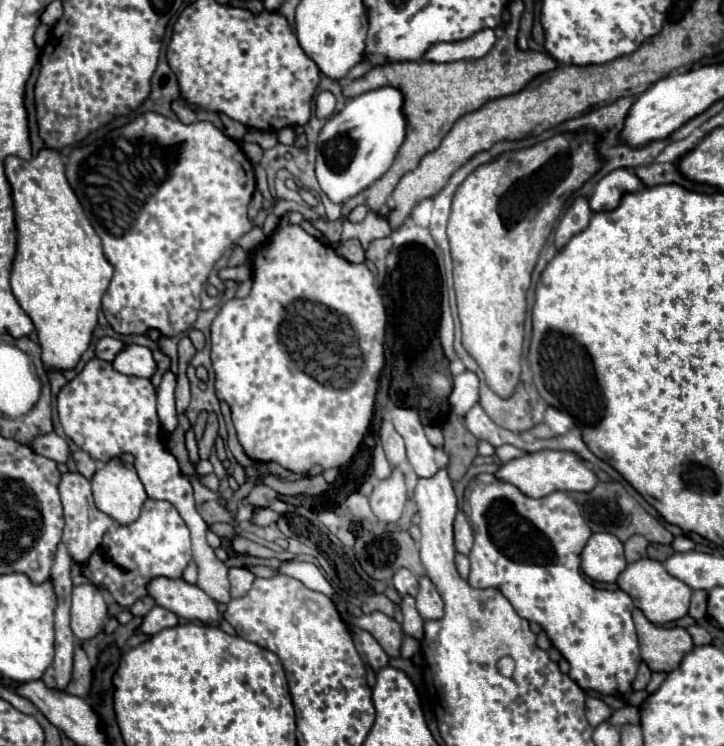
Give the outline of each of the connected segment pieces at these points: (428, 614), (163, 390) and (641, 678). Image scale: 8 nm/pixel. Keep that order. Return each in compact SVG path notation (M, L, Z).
M427 576L419 578L419 594L417 594L417 610L423 620L439 620L443 616L443 600Z
M167 372L163 376L159 392L157 392L157 414L159 414L161 426L167 432L175 432L175 428L177 428L177 412L175 412L173 390L175 390L175 376L171 372Z
M641 662L641 664L639 664L637 678L635 678L635 682L633 682L633 690L645 690L645 686L649 684L649 680L651 680L651 670L647 668L645 662Z

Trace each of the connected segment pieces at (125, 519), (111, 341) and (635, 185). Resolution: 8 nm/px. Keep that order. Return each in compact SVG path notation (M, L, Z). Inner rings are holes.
M111 458L107 464L103 464L95 476L91 478L91 486L93 486L93 498L95 498L95 506L109 514L115 522L119 524L131 524L139 518L141 514L141 506L147 500L145 488L135 472L135 468L125 466L125 462L121 458Z
M101 338L95 346L95 356L101 358L101 360L107 360L111 362L119 350L123 350L123 342L121 340L115 340L115 338Z
M615 170L599 180L599 184L595 186L595 190L589 198L589 208L591 208L591 212L615 210L623 198L623 194L639 192L641 188L643 188L643 184L633 174L633 170Z

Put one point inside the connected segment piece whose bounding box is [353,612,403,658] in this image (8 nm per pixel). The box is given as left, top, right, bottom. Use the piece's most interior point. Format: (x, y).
(387, 632)

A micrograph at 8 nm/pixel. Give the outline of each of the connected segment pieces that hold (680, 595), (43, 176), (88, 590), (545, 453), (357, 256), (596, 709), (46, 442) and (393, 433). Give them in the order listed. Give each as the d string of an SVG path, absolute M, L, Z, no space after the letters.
M641 558L641 560L629 564L621 572L621 576L617 578L617 586L633 598L635 606L653 624L667 624L667 622L675 622L675 620L683 618L687 614L689 598L691 598L691 592L693 592L687 584L683 584L681 580L667 574L667 570L661 566L661 562L651 560L651 558Z
M41 148L37 152L37 156L33 156L31 160L23 160L23 158L17 158L17 156L9 156L5 160L5 176L11 184L11 194L13 194L13 208L15 208L15 224L17 224L17 254L15 254L15 260L13 260L13 268L11 268L11 290L13 290L13 296L15 300L19 302L19 306L27 312L27 316L33 320L35 324L35 330L37 330L37 336L39 336L39 344L41 344L41 358L43 358L43 364L45 368L57 368L57 370L67 370L67 368L73 368L81 354L89 348L89 342L91 342L91 334L97 326L97 314L99 314L99 308L101 308L101 296L103 292L107 290L109 286L109 280L113 276L113 266L107 262L103 250L101 250L101 238L97 236L97 232L93 230L91 222L87 220L73 188L69 186L67 178L65 178L65 164L59 156L57 150L51 150L51 148Z
M85 582L73 586L71 602L71 630L79 640L89 640L103 630L103 620L107 616L107 604L103 592Z
M541 450L541 452L525 454L521 458L513 458L501 464L501 468L495 472L495 478L517 486L529 498L543 498L557 490L589 492L597 484L595 474L585 466L585 462L577 454L559 452L559 450Z
M347 240L347 242L343 242L343 246L337 250L343 258L347 258L349 262L363 262L363 248L361 248L361 244L357 242L357 240Z
M587 696L585 706L587 706L587 720L589 720L589 724L591 724L593 728L599 726L601 722L605 722L612 714L609 706L603 704L603 700L599 700L599 698L595 698L595 696Z
M55 432L35 438L29 446L37 454L47 456L47 458L51 458L55 462L67 462L67 458L69 458L69 446L67 446L67 442L63 438L59 438Z
M385 420L383 426L381 426L381 444L385 448L385 456L387 456L387 460L389 460L391 466L399 466L401 462L407 460L405 442L397 434L397 430L393 428L393 424L389 420Z

